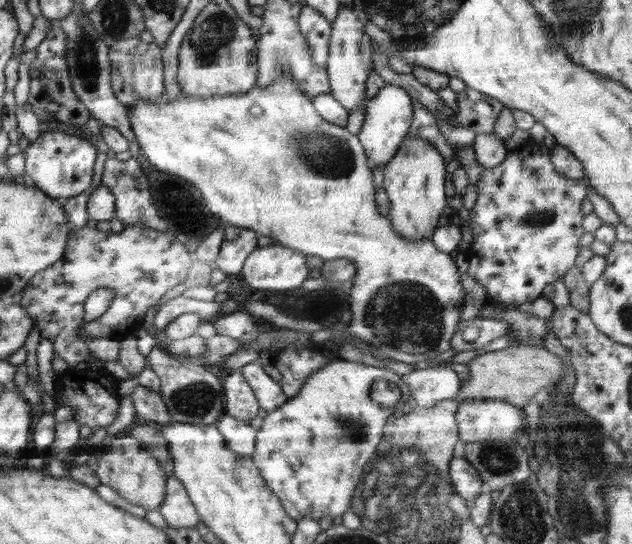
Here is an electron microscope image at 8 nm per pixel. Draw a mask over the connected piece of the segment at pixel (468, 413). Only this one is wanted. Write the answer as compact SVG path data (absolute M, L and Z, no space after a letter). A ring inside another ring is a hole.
M468 399L468 401L458 404L455 415L459 440L464 443L478 443L488 439L522 443L527 440L524 415L523 408L516 407L504 400Z

